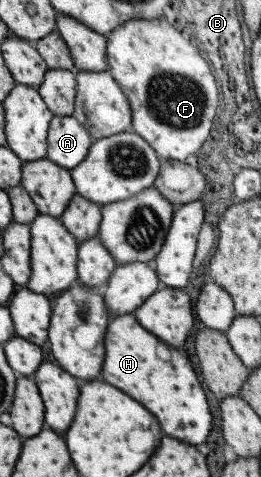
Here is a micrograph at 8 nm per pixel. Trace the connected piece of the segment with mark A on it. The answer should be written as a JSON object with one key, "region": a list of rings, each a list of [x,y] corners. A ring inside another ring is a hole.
{"region":[[[53,115],[48,124],[46,141],[45,159],[70,171],[85,159],[94,140],[74,117]]]}

